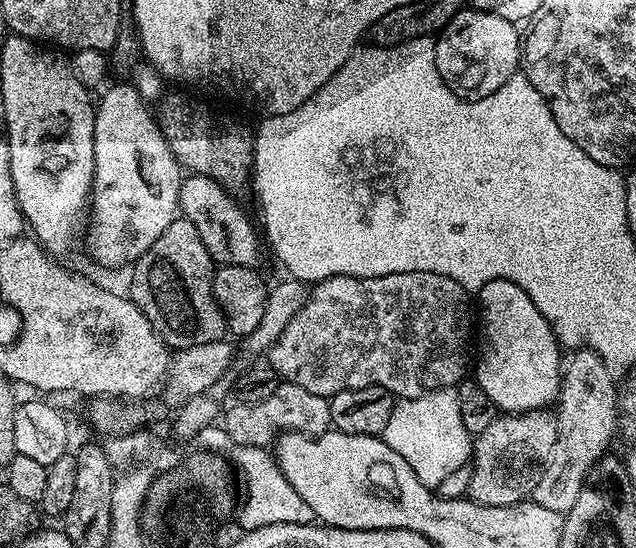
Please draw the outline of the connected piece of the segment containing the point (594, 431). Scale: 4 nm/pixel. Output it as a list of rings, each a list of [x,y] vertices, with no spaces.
[[[576,349],[567,356],[560,376],[560,397],[554,407],[556,416],[556,436],[554,437],[554,449],[550,449],[550,461],[546,461],[546,469],[542,469],[542,477],[538,485],[534,485],[530,496],[531,502],[542,505],[542,509],[554,509],[566,513],[578,501],[578,493],[582,493],[586,477],[592,466],[609,454],[612,438],[618,435],[618,390],[617,380],[612,371],[606,369],[602,357],[598,353],[587,349]]]

